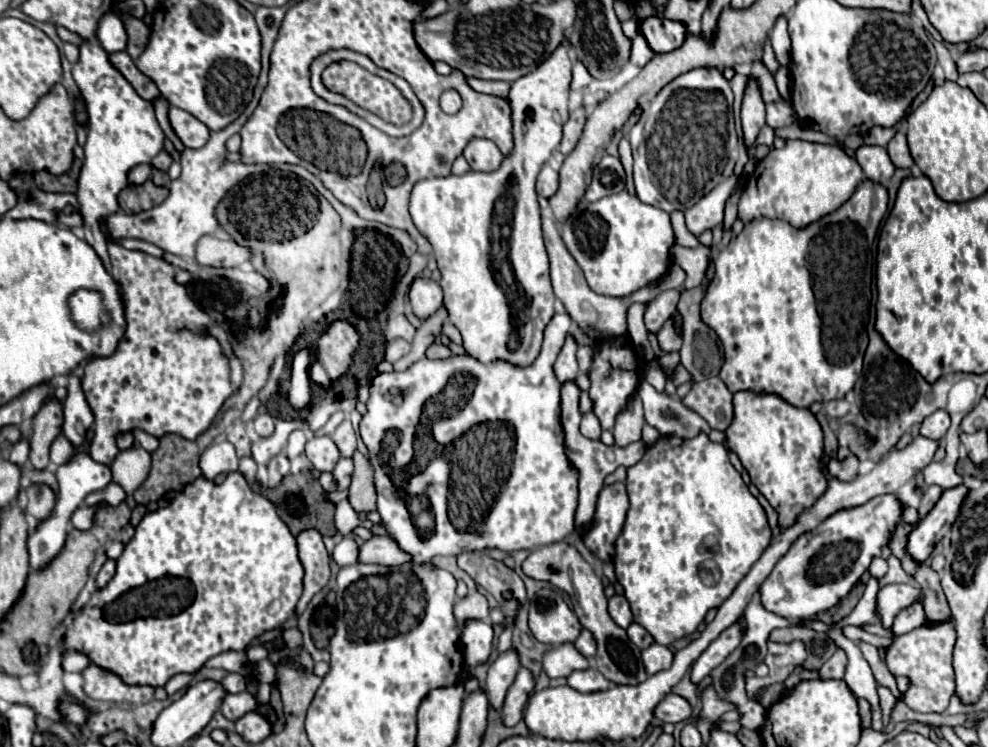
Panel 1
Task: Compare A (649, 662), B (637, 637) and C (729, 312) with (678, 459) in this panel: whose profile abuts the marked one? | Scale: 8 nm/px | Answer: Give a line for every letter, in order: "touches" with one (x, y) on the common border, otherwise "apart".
A: touches (662, 643)
B: touches (645, 629)
C: apart

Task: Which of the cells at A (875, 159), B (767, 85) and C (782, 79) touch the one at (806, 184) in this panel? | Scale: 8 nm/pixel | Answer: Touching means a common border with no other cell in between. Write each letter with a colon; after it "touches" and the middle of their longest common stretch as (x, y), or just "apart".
A: touches (860, 167)
B: apart
C: apart

